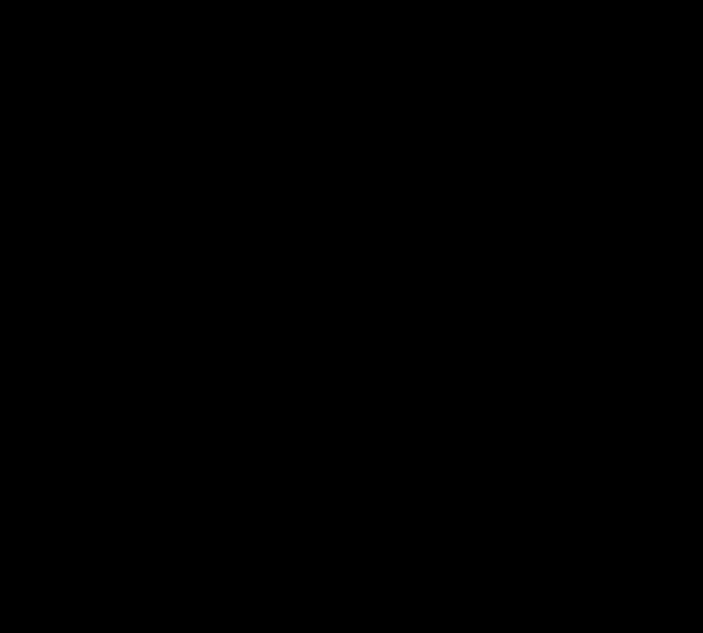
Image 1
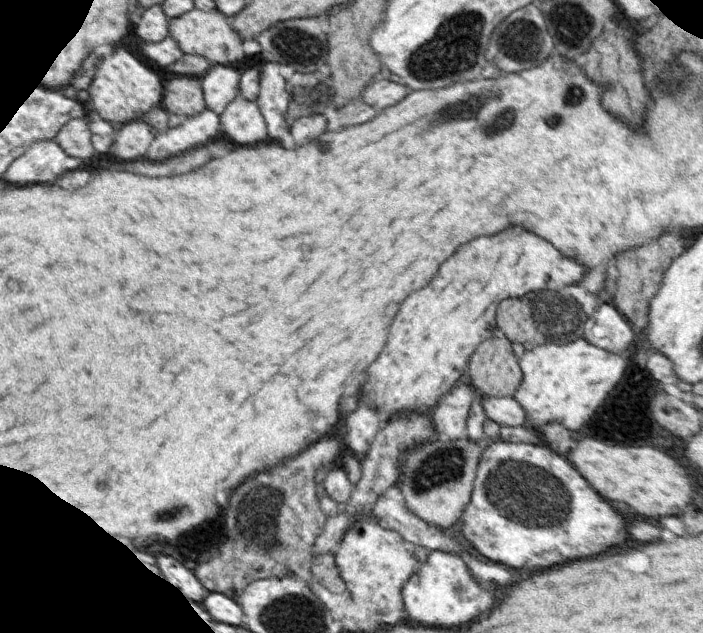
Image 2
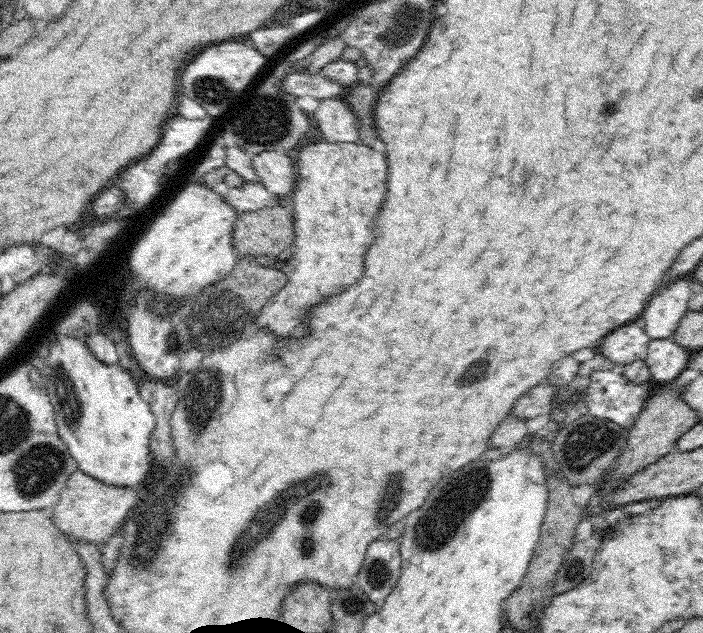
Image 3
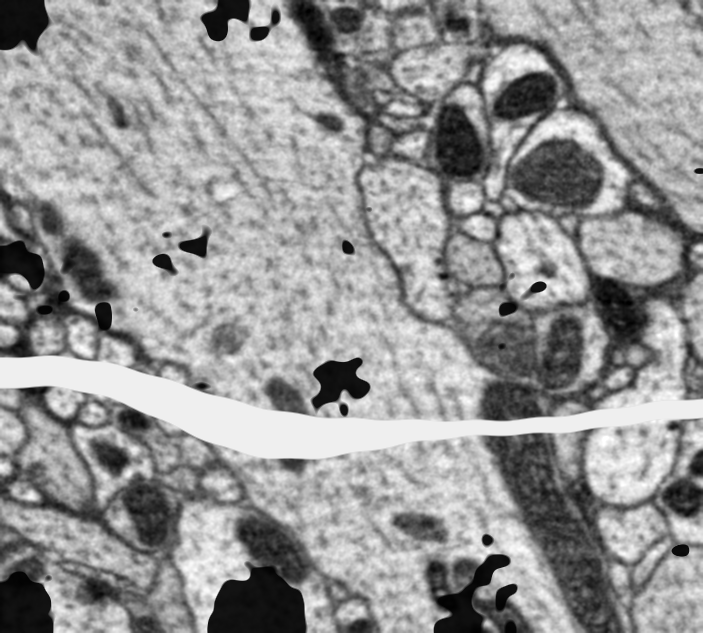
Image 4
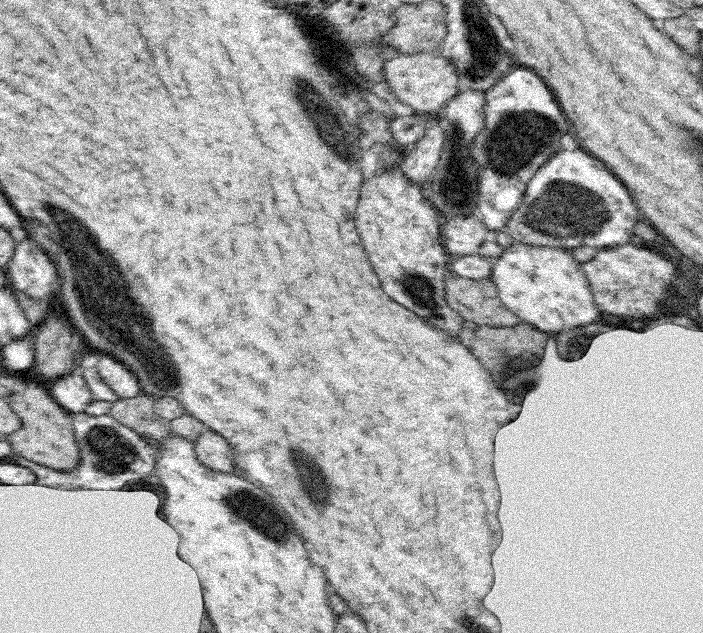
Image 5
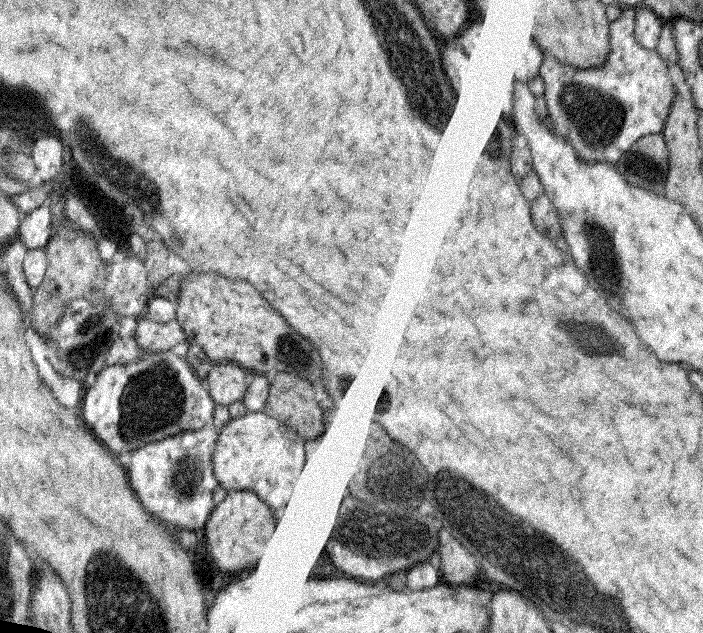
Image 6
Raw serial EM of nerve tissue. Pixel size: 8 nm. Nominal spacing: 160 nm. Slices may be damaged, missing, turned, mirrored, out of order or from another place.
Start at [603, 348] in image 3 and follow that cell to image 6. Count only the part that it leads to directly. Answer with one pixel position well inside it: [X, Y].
[457, 65]

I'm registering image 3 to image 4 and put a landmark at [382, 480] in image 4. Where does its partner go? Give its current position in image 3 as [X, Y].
[334, 430]

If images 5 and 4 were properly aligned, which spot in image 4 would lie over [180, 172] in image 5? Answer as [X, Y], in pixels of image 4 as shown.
[163, 138]

